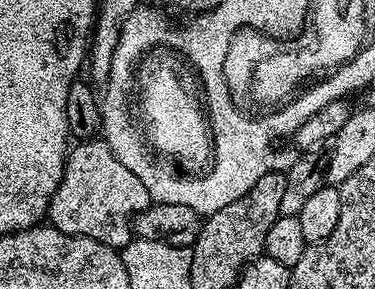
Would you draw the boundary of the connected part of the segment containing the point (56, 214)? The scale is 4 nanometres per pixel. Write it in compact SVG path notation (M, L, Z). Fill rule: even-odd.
M79 140L67 151L67 163L61 176L61 184L57 184L57 192L53 192L51 203L47 206L47 218L50 225L56 226L66 234L80 234L86 238L97 240L106 246L122 248L130 244L133 237L135 217L152 205L149 192L141 184L133 172L129 172L124 164L117 160L104 140Z

